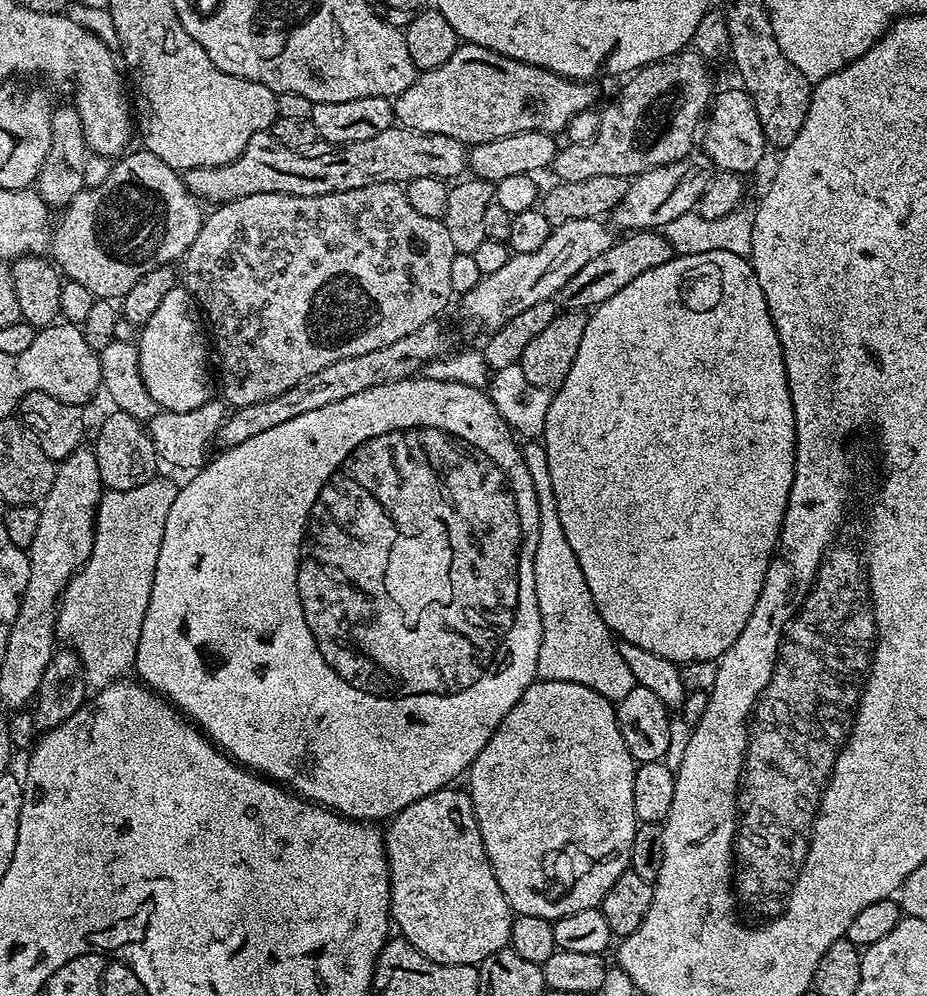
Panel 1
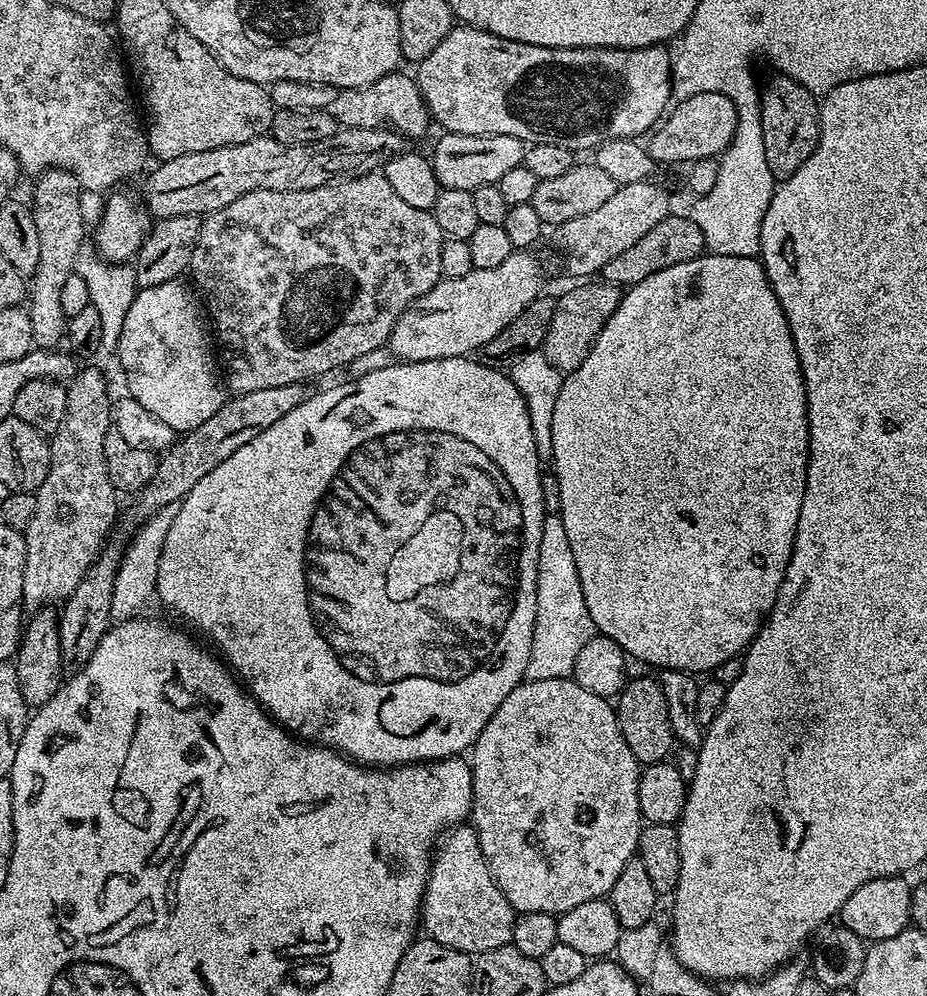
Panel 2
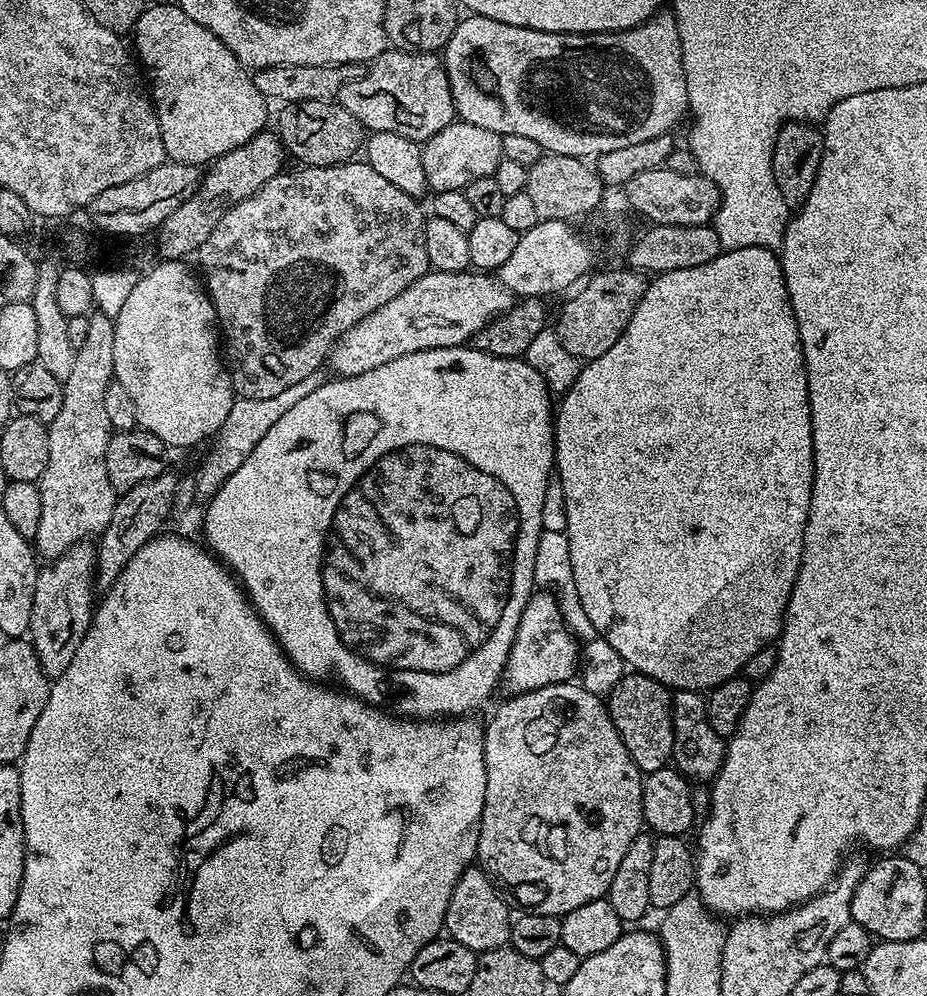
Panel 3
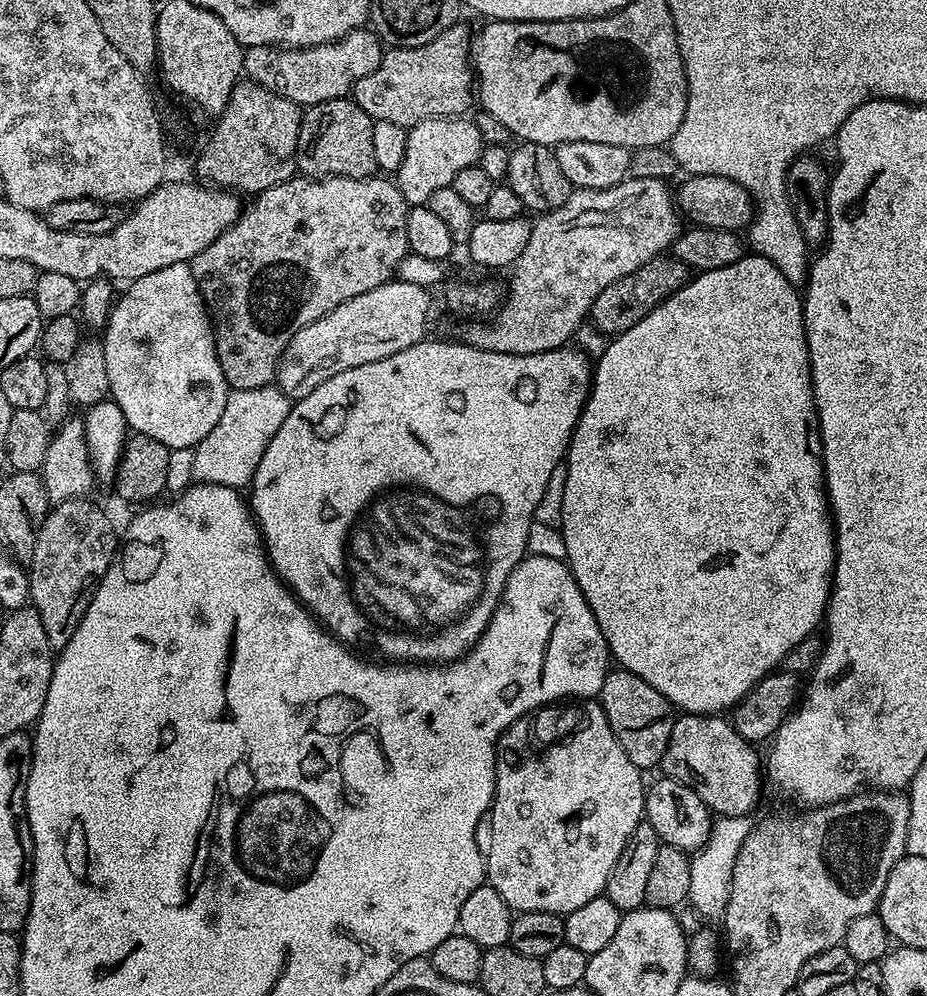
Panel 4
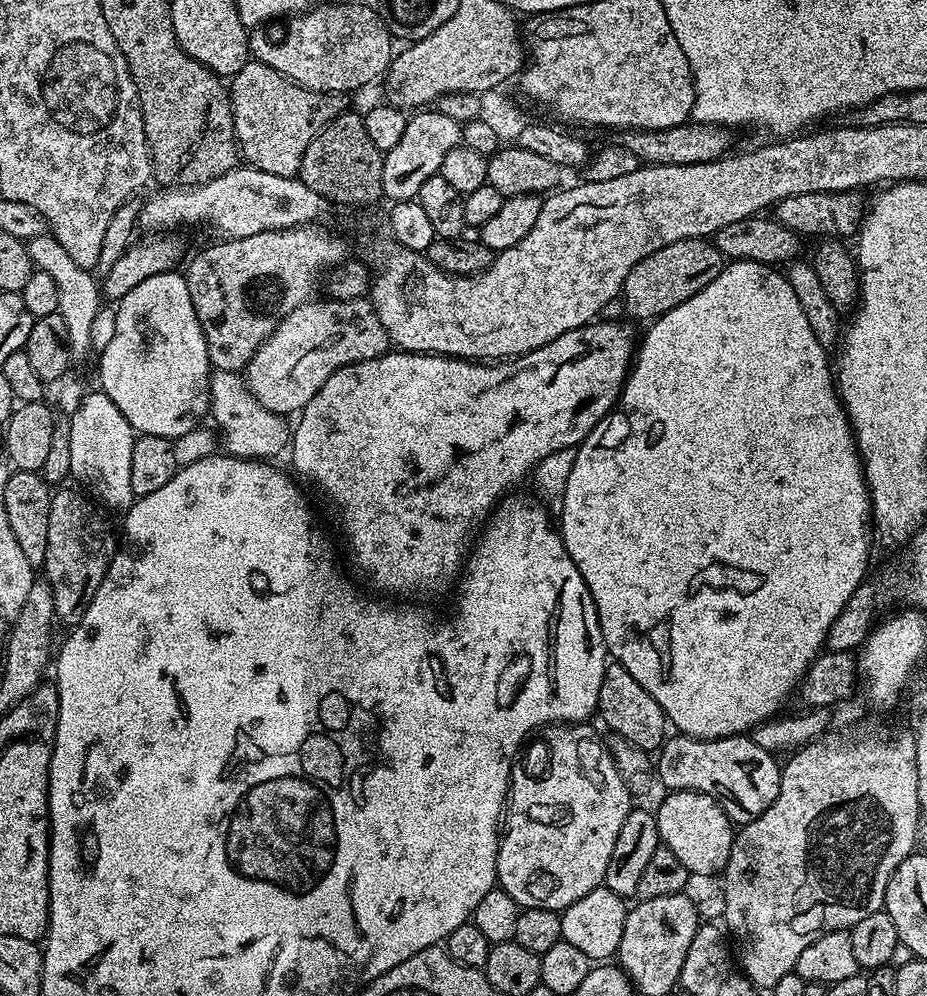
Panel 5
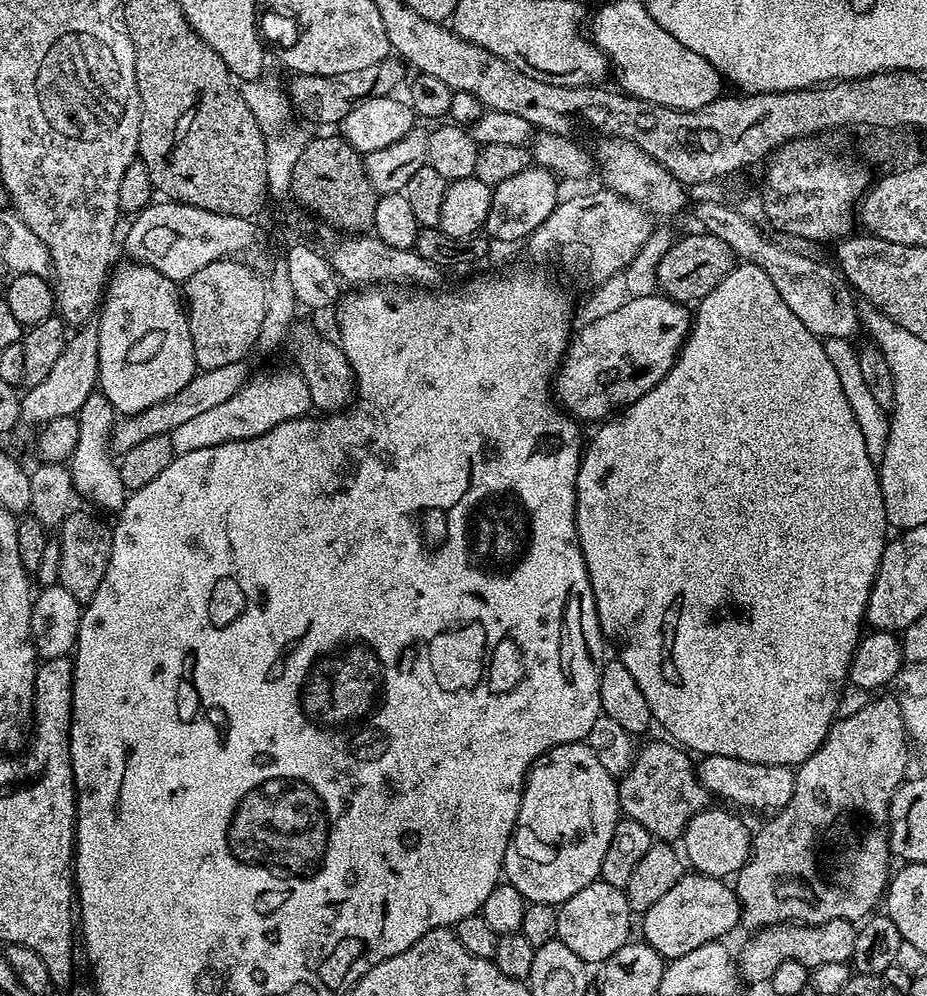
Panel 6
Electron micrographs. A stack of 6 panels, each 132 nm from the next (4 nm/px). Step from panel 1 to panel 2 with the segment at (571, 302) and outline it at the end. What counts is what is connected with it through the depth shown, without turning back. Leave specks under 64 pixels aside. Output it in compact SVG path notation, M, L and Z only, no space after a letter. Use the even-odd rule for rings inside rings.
M669 214L654 230L650 230L634 246L622 250L618 258L610 258L606 262L602 276L609 284L617 286L631 286L642 282L642 278L650 278L650 274L658 274L658 270L666 270L670 266L678 266L681 262L690 262L694 258L705 255L704 239L702 230L698 230L691 215L676 216Z

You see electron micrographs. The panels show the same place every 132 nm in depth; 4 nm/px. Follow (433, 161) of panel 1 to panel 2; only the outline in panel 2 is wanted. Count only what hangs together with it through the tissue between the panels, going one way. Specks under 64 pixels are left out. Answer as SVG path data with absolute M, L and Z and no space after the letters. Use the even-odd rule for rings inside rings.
M340 128L330 138L313 144L283 144L265 134L250 142L159 161L144 184L142 199L156 218L203 218L230 206L234 198L242 198L250 190L314 190L337 178L371 172L405 148L405 137L390 128Z

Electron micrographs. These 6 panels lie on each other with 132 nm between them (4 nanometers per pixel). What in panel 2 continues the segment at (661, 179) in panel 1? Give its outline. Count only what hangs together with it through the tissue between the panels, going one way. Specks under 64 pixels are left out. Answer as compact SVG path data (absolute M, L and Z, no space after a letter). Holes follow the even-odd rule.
M644 179L629 184L621 184L616 189L614 198L610 198L603 206L598 206L591 214L582 214L582 218L570 218L570 222L559 225L560 248L564 251L564 264L568 272L576 278L592 278L603 273L606 262L610 258L618 258L622 250L634 246L638 238L644 237L658 222L662 222L670 214L668 208L668 192L651 184L651 179Z

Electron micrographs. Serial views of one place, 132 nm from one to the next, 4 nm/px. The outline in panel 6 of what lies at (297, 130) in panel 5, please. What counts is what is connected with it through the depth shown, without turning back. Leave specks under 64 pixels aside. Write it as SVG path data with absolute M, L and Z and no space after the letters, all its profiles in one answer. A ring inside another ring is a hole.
M389 58L374 62L366 70L354 70L354 74L338 74L337 76L302 76L291 77L292 81L286 84L286 91L292 101L293 109L300 112L308 120L317 120L320 124L339 125L346 114L361 100L369 96L391 96L396 87L404 80L406 65L399 58Z

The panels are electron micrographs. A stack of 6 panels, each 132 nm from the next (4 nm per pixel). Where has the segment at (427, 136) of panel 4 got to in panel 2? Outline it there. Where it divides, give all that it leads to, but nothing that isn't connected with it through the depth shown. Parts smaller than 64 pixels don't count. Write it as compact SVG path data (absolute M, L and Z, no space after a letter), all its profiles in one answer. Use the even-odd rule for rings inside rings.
M444 132L441 137L436 149L430 152L434 174L441 188L473 192L478 186L498 183L507 172L514 170L514 166L524 163L525 141L514 138L510 134L475 136Z

